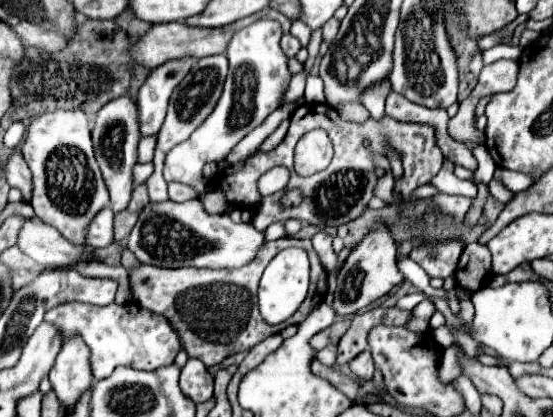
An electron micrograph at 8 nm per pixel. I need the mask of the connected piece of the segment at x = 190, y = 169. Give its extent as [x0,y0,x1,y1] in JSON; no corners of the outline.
[163,19,291,195]

